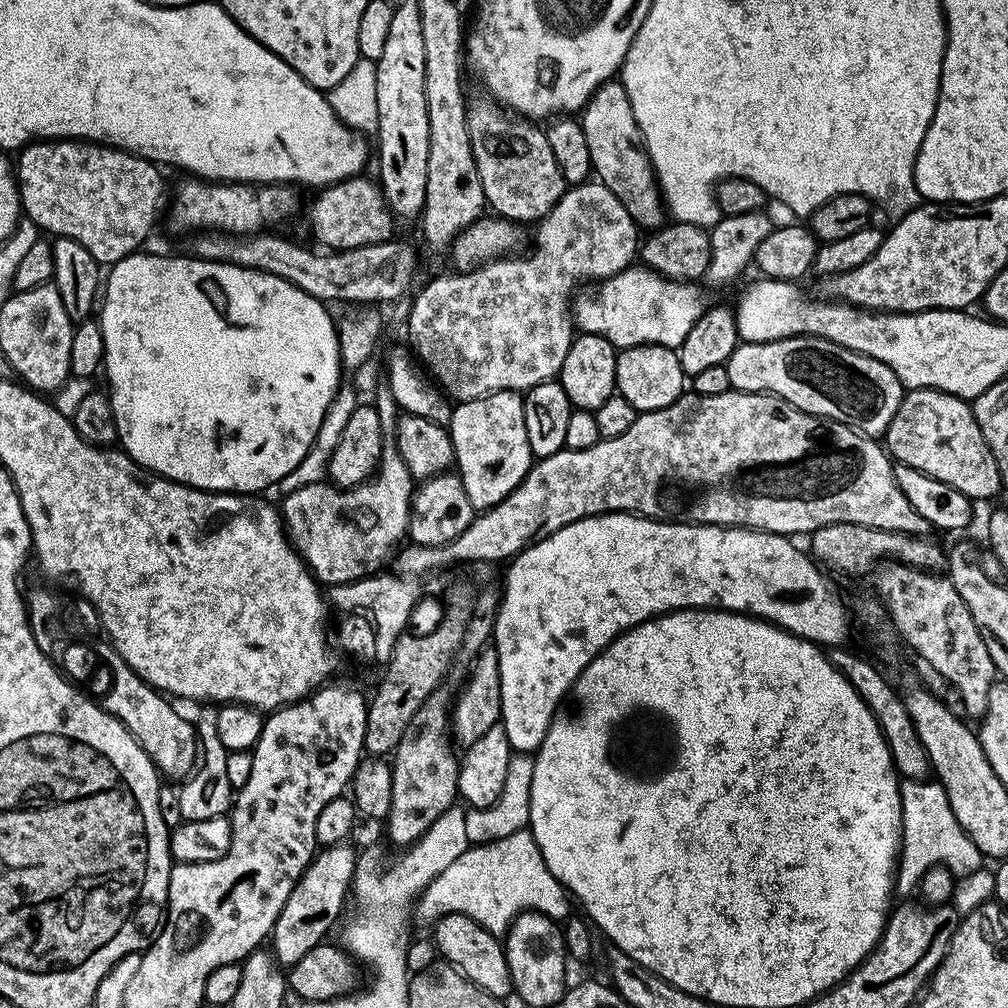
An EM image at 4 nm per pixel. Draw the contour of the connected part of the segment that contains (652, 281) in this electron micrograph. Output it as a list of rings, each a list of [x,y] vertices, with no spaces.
[[[629,266],[613,271],[605,280],[585,283],[571,301],[572,318],[575,327],[580,327],[581,333],[606,338],[617,350],[633,348],[639,344],[661,344],[667,348],[679,349],[680,343],[684,341],[686,334],[690,334],[694,322],[698,322],[705,310],[705,305],[700,304],[700,292],[696,287],[692,282],[667,280],[650,268]]]

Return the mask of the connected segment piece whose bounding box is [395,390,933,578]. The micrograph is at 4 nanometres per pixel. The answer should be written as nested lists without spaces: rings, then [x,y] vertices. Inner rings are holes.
[[[729,390],[718,394],[717,396],[697,396],[695,394],[685,394],[679,396],[676,401],[674,401],[670,406],[666,406],[662,410],[657,412],[642,412],[639,413],[634,422],[634,426],[630,426],[630,430],[626,430],[626,434],[618,434],[618,438],[610,438],[609,440],[600,439],[594,446],[590,446],[586,450],[574,450],[569,452],[567,450],[561,450],[545,456],[543,458],[537,459],[533,463],[532,468],[527,474],[524,475],[524,481],[522,481],[518,487],[514,489],[513,492],[505,498],[501,504],[497,504],[495,508],[489,508],[487,510],[481,511],[479,515],[472,519],[470,526],[466,526],[466,530],[462,534],[458,534],[458,538],[454,538],[450,542],[445,544],[413,544],[411,542],[405,543],[403,547],[399,549],[398,555],[395,557],[396,564],[401,573],[408,578],[424,578],[424,575],[427,572],[432,572],[435,568],[448,568],[451,564],[464,564],[467,560],[504,560],[503,562],[508,562],[513,559],[517,554],[524,551],[529,544],[536,543],[537,540],[543,540],[544,537],[554,534],[558,530],[562,530],[562,526],[567,524],[573,524],[579,520],[585,520],[587,516],[603,516],[605,512],[630,512],[638,516],[651,516],[654,520],[667,520],[669,522],[687,522],[689,524],[722,524],[725,526],[731,526],[734,528],[756,528],[760,532],[778,532],[781,536],[786,536],[789,538],[796,538],[796,535],[799,532],[804,532],[804,534],[811,534],[814,530],[818,530],[822,526],[827,524],[837,524],[838,522],[854,522],[855,524],[861,524],[862,526],[874,526],[878,530],[890,530],[891,532],[901,532],[902,534],[910,534],[911,536],[926,536],[933,531],[932,524],[926,522],[926,518],[922,518],[922,514],[918,514],[914,510],[914,506],[910,506],[910,502],[906,502],[906,494],[902,494],[902,490],[898,490],[898,482],[894,478],[892,469],[894,467],[893,461],[890,459],[889,453],[885,451],[883,447],[880,448],[875,439],[863,436],[860,432],[855,432],[850,426],[846,426],[842,422],[837,420],[827,420],[825,416],[815,416],[814,414],[806,414],[802,410],[798,410],[790,402],[781,400],[779,396],[770,396],[762,392],[738,392],[735,390]]]

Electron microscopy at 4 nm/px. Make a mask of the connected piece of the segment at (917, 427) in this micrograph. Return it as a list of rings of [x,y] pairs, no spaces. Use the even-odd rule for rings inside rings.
[[[933,388],[909,391],[898,406],[898,414],[886,433],[887,451],[893,461],[914,466],[930,478],[938,478],[954,490],[962,490],[969,500],[979,502],[1001,495],[998,466],[982,438],[982,430],[972,412],[972,404]]]

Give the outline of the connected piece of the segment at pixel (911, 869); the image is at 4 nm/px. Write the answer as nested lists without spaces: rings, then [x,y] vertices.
[[[935,779],[904,780],[900,786],[902,826],[900,827],[900,854],[894,888],[897,893],[917,891],[926,870],[943,866],[953,876],[974,874],[982,868],[978,846],[962,830],[954,810],[950,810],[950,798]]]

